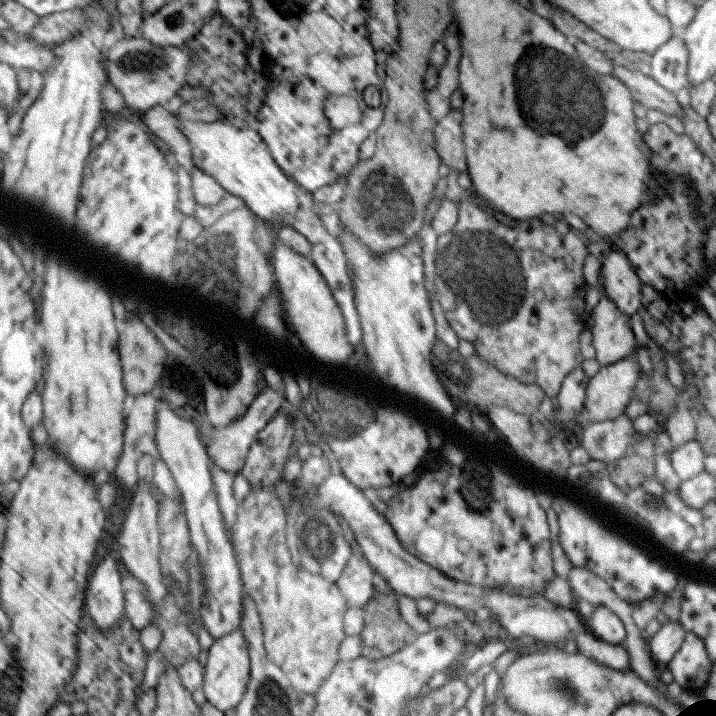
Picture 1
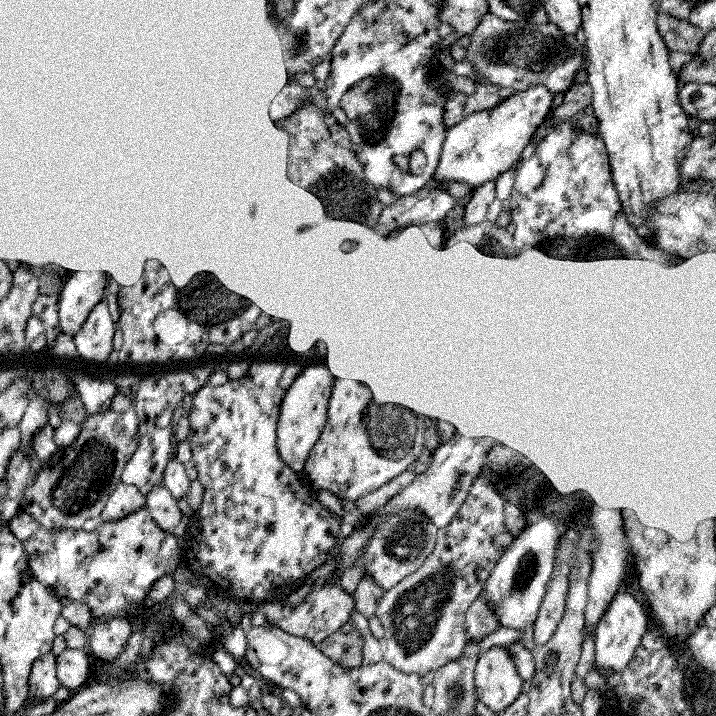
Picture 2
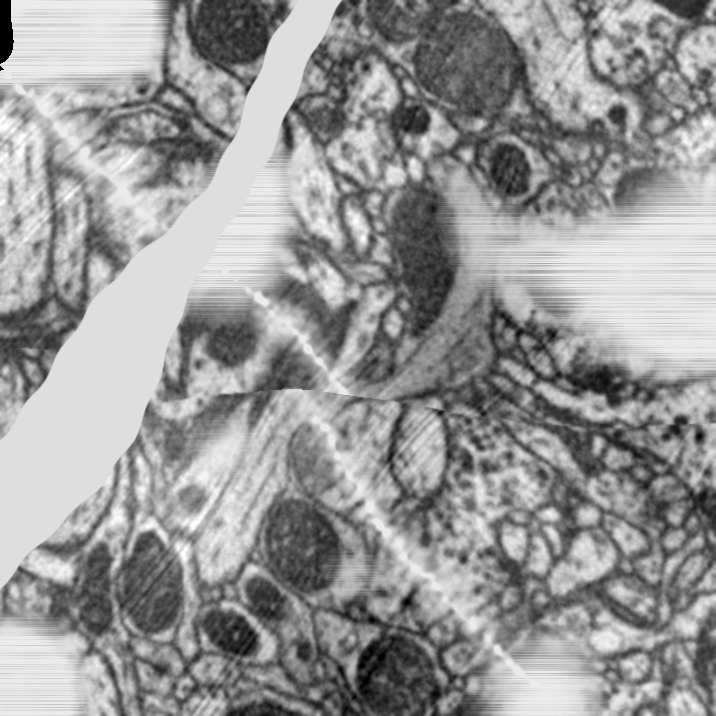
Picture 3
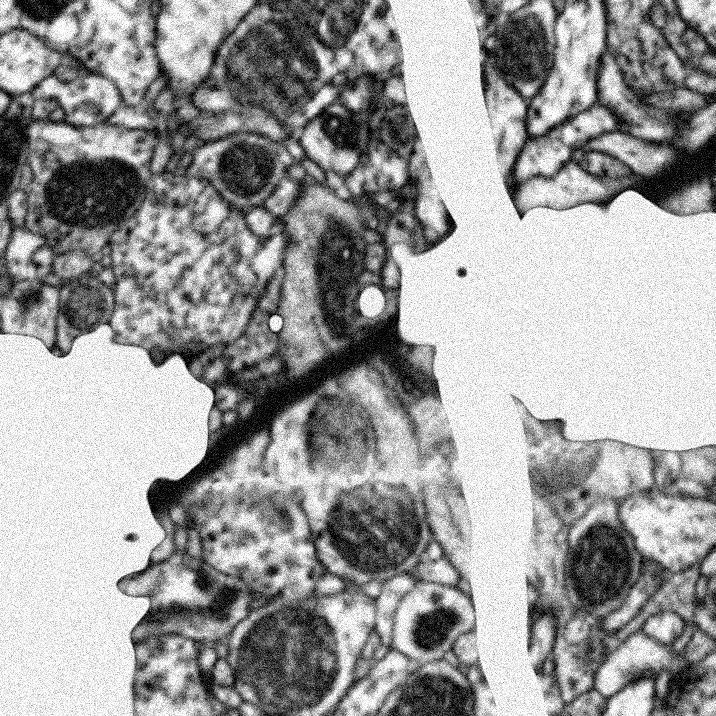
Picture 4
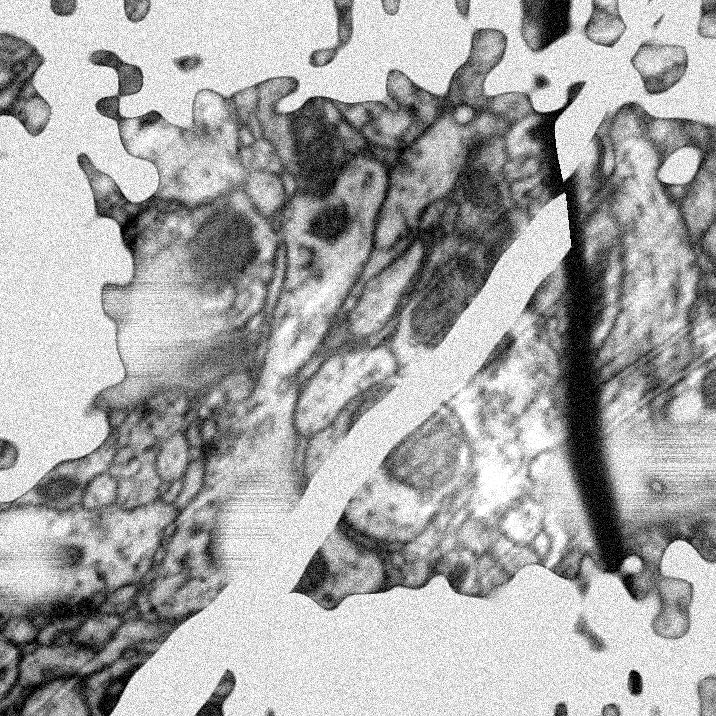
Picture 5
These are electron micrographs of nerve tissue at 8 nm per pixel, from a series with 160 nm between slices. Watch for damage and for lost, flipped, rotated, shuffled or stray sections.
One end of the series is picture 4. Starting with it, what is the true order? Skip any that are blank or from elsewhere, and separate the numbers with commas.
4, 3, 2, 1, 5

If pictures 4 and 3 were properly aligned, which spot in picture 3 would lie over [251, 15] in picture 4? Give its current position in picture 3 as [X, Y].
[487, 13]

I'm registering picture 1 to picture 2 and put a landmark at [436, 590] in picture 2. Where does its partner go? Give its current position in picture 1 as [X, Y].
[287, 588]

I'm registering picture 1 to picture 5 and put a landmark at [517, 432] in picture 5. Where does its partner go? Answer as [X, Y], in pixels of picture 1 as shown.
[272, 383]

